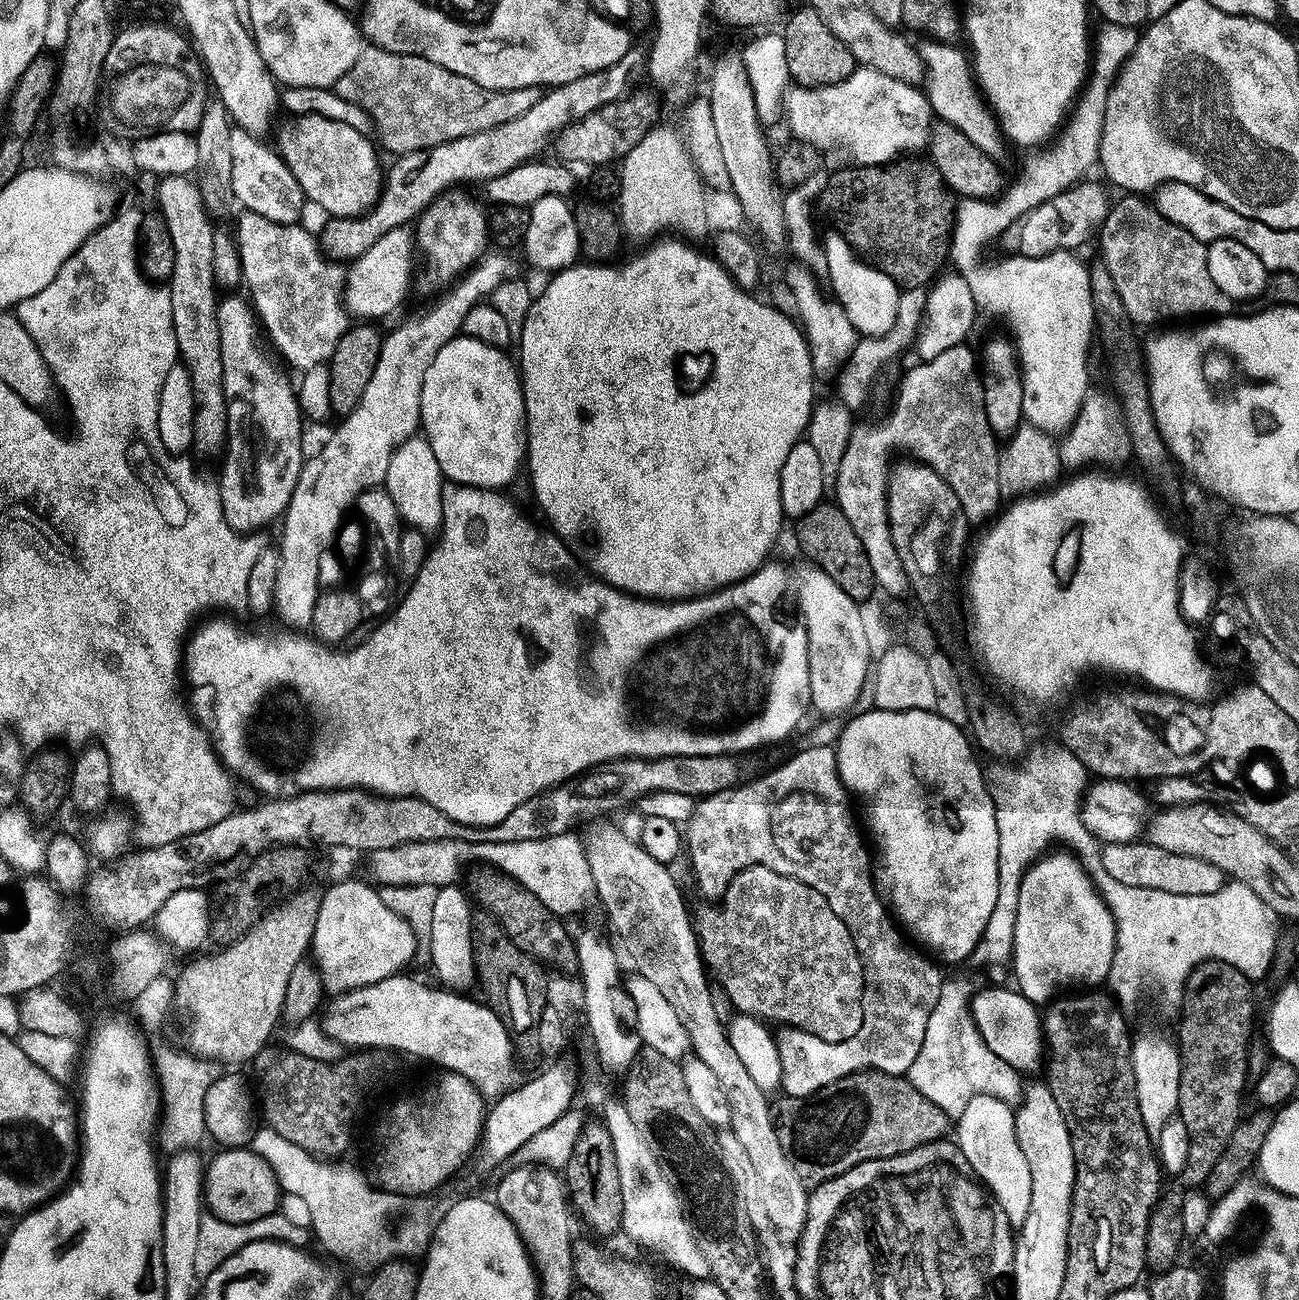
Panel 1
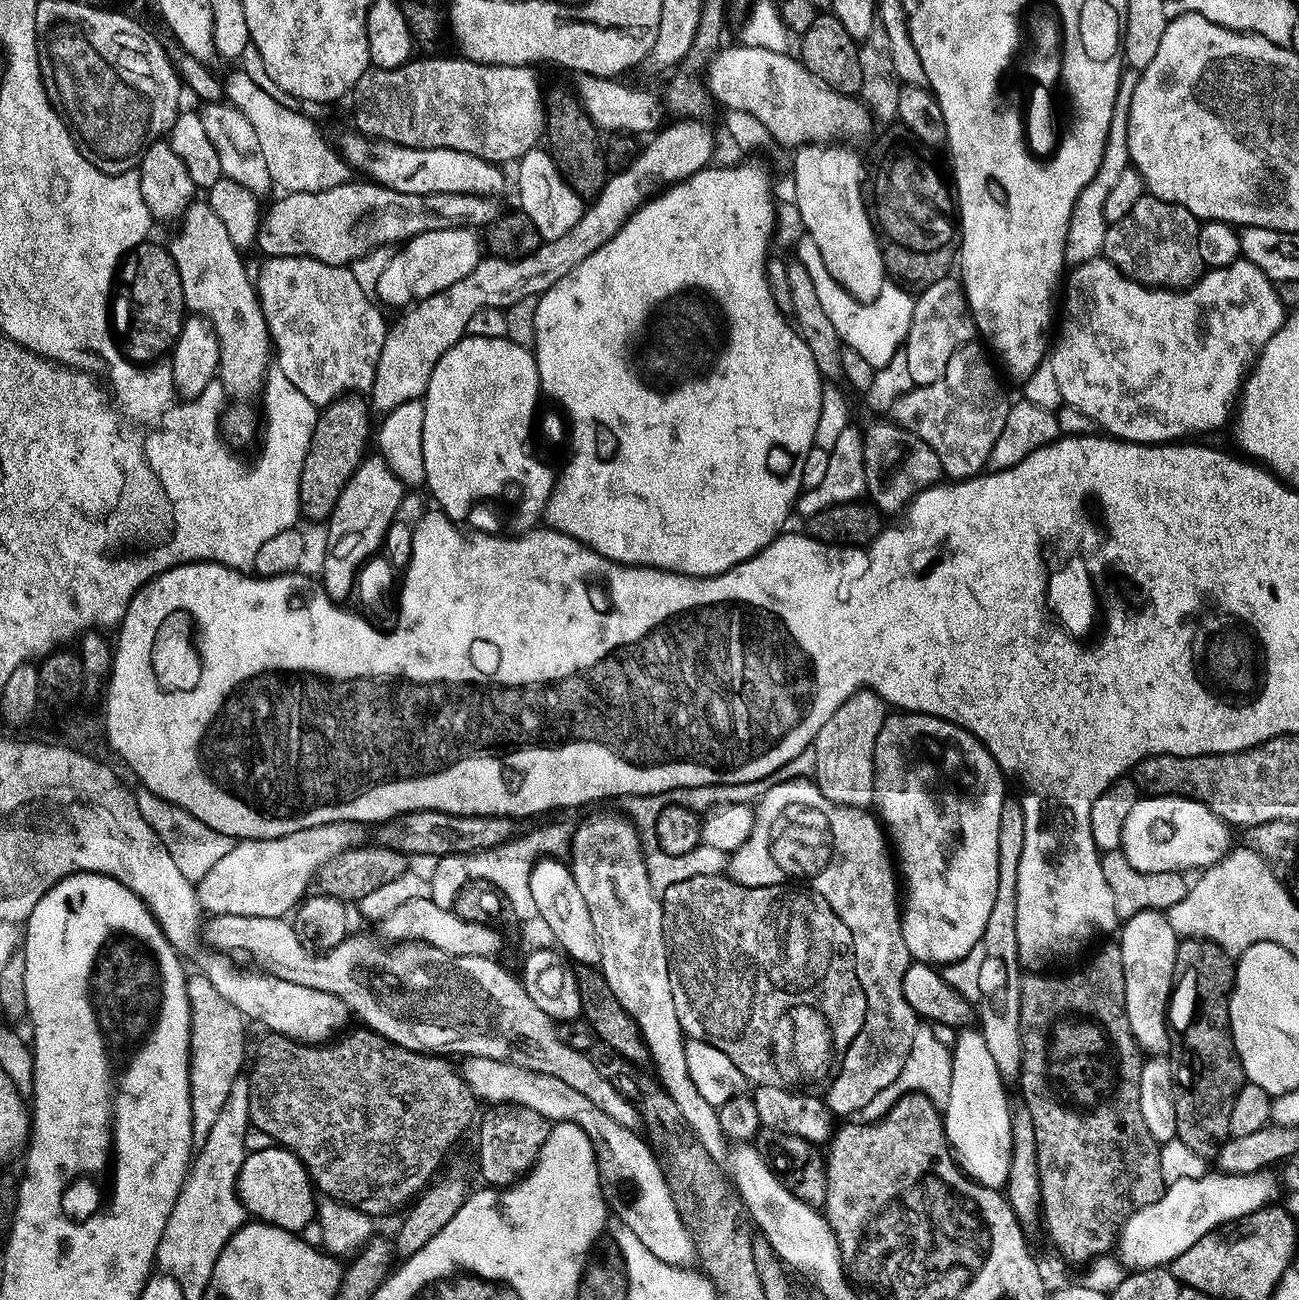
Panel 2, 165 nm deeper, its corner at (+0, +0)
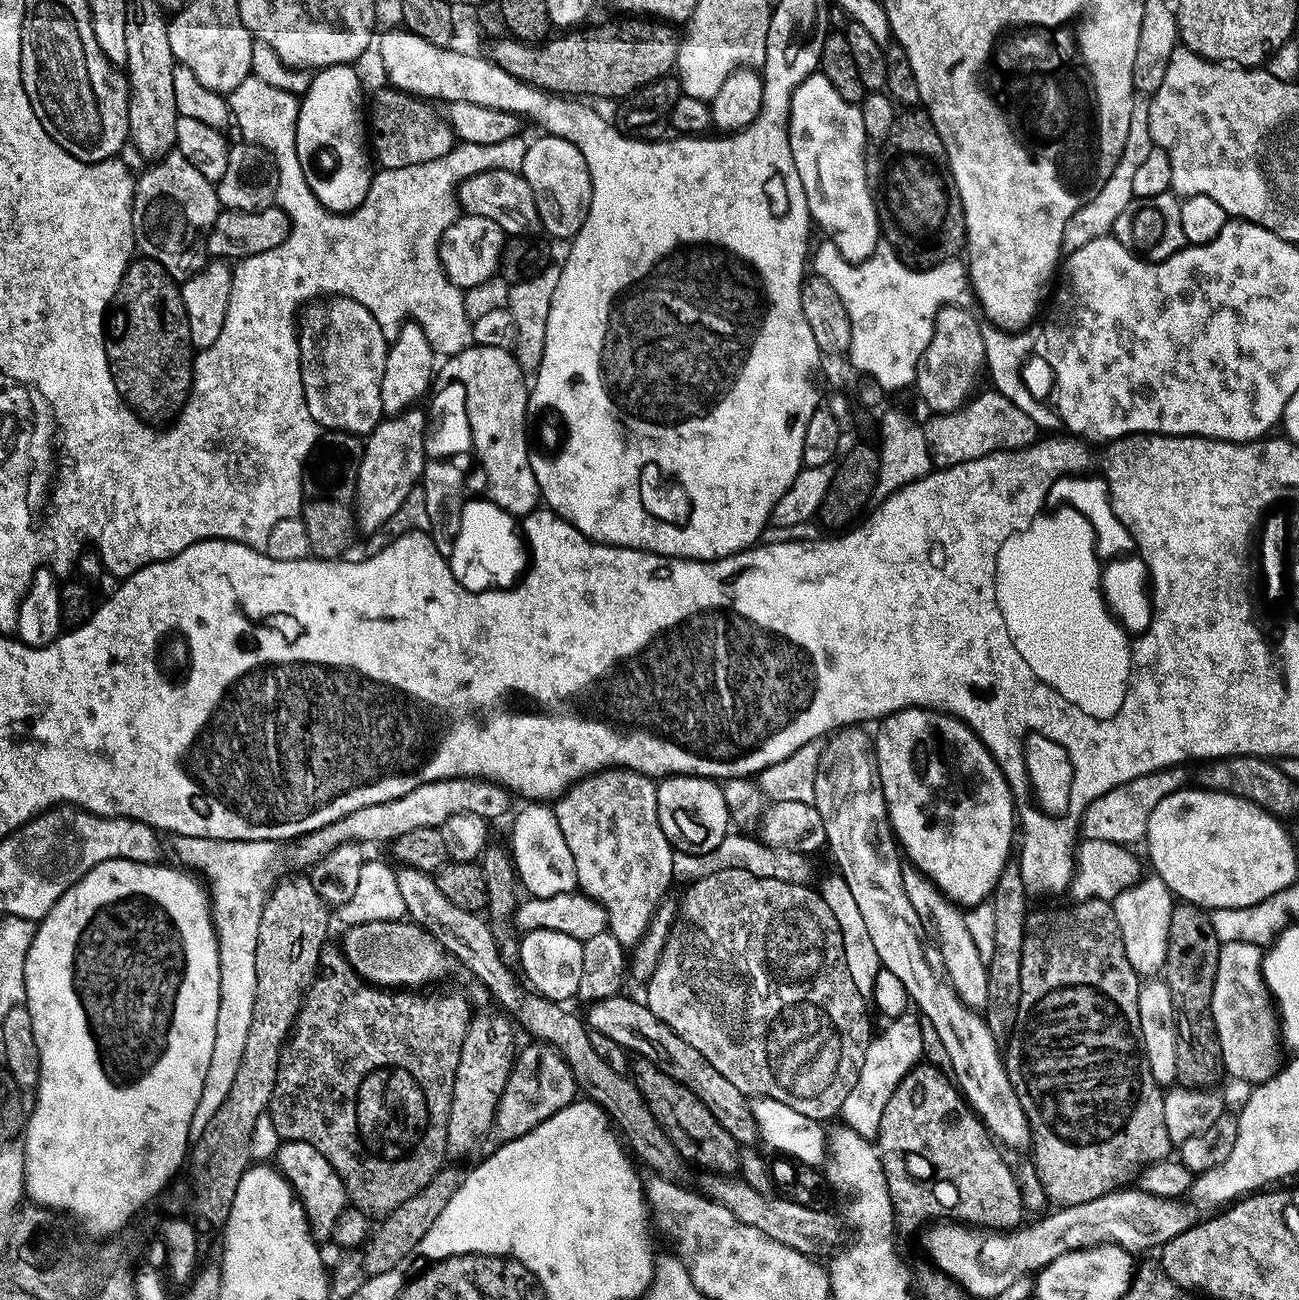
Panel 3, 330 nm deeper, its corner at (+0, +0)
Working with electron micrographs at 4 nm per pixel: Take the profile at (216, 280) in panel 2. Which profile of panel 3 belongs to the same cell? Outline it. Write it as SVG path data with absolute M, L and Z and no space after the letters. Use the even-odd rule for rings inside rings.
M171 151L167 156L149 163L144 173L135 177L136 193L132 199L132 239L135 247L140 247L139 255L157 260L173 278L179 277L184 264L195 265L196 239L203 237L214 224L222 211L222 205L216 193L216 184L202 178L181 152Z

